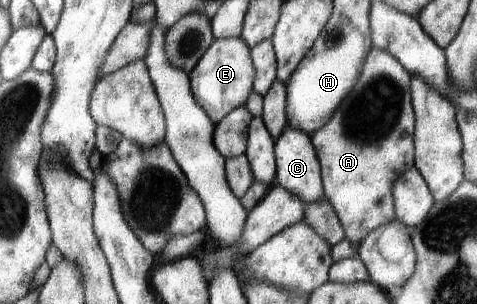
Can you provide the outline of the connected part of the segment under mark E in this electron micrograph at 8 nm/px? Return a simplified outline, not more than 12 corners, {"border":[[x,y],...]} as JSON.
{"border":[[241,37],[216,39],[191,72],[213,124],[254,89]]}

